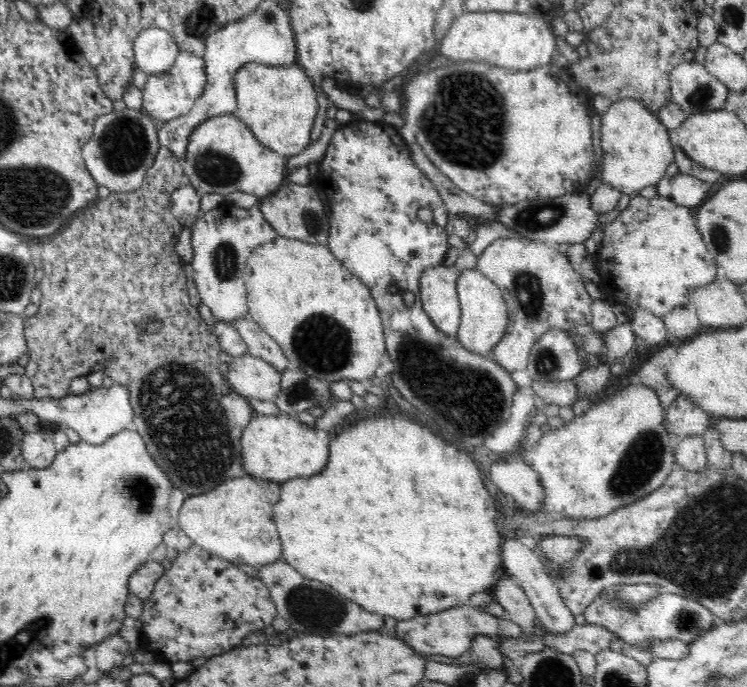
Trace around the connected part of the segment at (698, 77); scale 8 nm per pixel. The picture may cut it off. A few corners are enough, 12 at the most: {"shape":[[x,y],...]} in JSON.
{"shape":[[694,60],[675,66],[671,100],[688,115],[727,107],[729,88]]}

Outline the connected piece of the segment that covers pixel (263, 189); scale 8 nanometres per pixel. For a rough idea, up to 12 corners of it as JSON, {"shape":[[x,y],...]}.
{"shape":[[234,114],[194,128],[180,161],[198,194],[272,195],[287,174]]}

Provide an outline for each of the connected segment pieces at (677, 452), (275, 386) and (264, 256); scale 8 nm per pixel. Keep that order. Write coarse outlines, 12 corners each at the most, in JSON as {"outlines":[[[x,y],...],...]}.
{"outlines":[[[701,436],[674,445],[677,469],[700,473],[707,469]],[[250,354],[224,366],[246,399],[274,401],[281,372]],[[278,235],[248,314],[298,368],[367,383],[387,351],[370,289],[326,244]]]}

